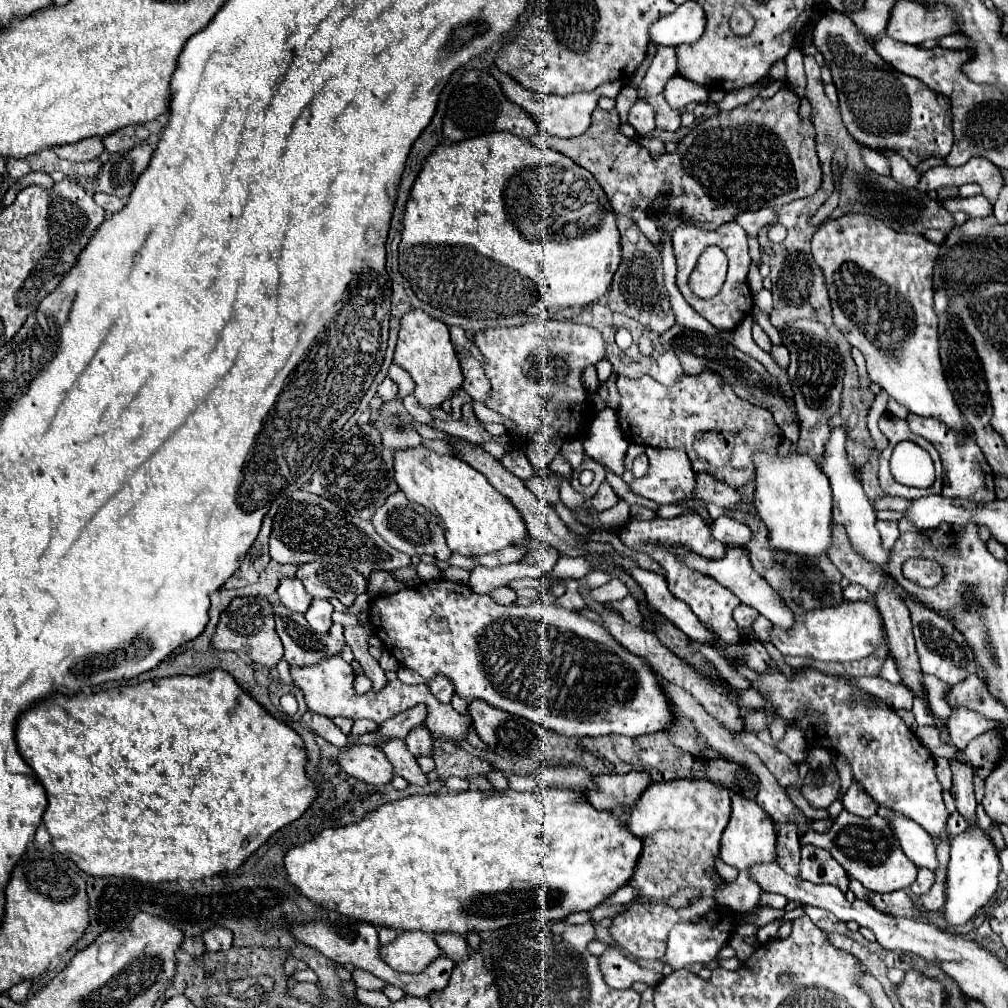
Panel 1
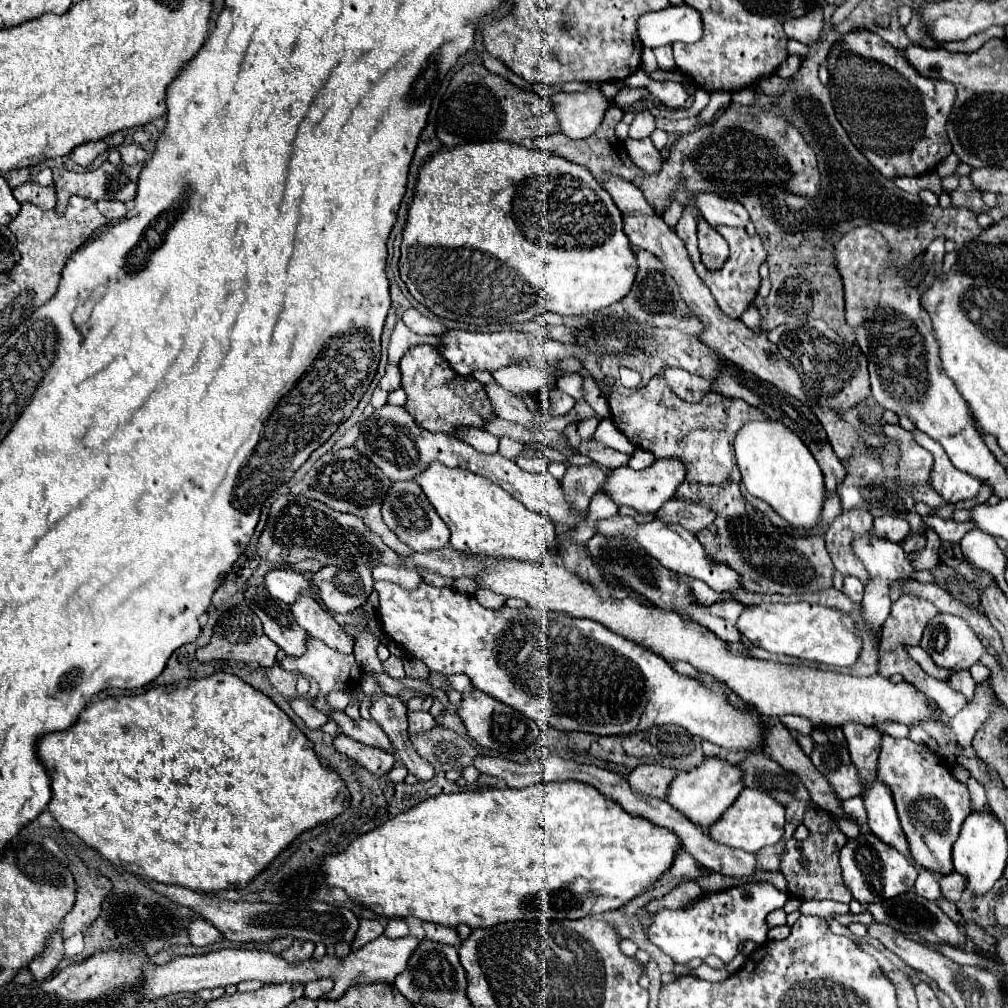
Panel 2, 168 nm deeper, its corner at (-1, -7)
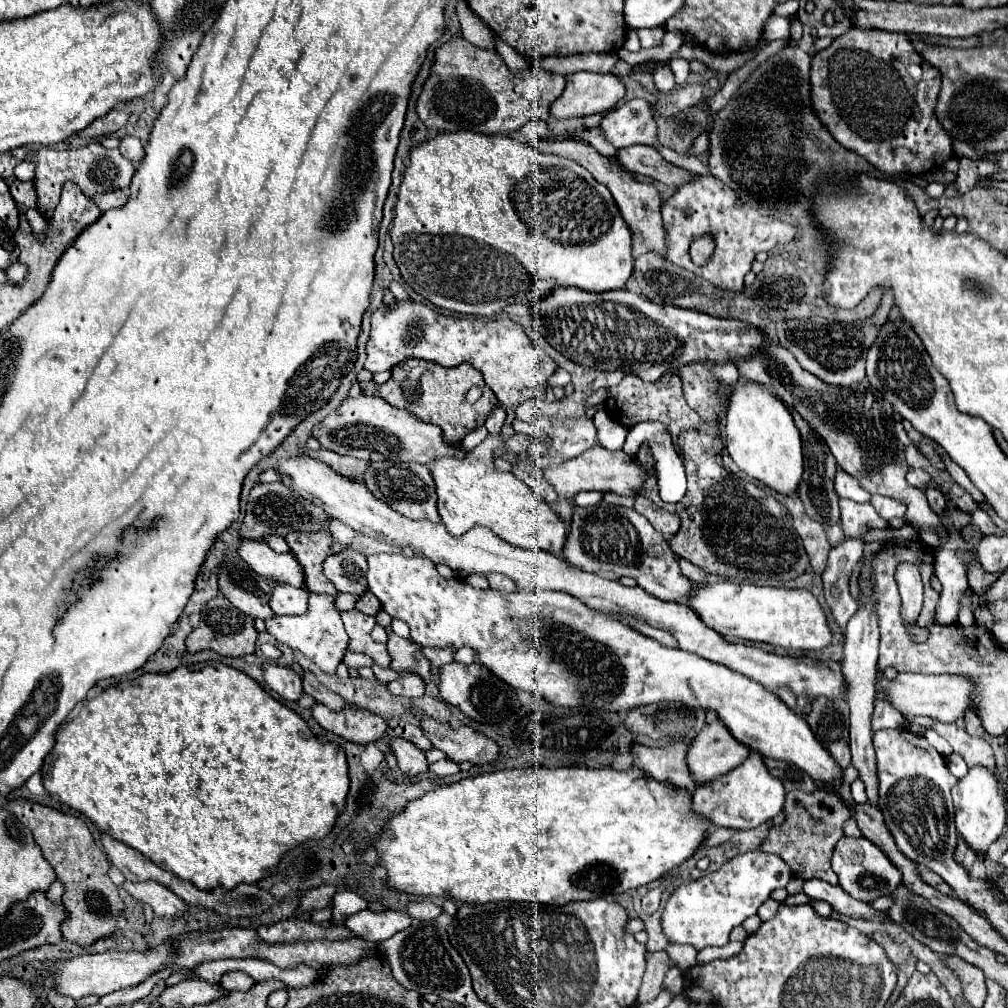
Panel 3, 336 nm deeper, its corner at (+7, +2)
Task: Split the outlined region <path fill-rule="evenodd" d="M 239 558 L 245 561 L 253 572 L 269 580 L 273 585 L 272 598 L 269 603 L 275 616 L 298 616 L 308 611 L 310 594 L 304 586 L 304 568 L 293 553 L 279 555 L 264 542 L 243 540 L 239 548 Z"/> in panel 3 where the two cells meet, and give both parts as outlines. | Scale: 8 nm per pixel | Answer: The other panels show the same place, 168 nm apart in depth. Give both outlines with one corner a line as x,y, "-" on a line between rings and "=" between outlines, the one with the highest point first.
243,540
239,558
273,586
286,583
296,588
305,587
304,568
293,553
279,555
264,542
=
284,583
273,586
269,603
275,616
298,616
308,611
309,598
306,587
296,588

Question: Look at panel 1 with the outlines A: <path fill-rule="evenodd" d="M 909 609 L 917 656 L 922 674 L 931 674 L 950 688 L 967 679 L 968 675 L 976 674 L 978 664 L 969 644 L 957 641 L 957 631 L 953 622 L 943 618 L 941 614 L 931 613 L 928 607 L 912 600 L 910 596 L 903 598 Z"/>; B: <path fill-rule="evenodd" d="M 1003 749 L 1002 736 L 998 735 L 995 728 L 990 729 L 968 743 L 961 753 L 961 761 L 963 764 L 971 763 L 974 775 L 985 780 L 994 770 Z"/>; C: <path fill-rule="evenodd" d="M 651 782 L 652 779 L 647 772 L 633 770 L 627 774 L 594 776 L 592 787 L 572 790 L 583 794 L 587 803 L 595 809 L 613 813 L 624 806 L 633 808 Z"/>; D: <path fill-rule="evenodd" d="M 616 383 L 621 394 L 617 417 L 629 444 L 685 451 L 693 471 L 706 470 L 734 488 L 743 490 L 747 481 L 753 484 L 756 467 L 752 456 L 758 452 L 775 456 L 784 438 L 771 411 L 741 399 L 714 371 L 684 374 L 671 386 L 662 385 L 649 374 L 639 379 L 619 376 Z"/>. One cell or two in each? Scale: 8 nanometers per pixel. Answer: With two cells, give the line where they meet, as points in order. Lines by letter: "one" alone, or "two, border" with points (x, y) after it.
A: one
B: one
C: one
D: one

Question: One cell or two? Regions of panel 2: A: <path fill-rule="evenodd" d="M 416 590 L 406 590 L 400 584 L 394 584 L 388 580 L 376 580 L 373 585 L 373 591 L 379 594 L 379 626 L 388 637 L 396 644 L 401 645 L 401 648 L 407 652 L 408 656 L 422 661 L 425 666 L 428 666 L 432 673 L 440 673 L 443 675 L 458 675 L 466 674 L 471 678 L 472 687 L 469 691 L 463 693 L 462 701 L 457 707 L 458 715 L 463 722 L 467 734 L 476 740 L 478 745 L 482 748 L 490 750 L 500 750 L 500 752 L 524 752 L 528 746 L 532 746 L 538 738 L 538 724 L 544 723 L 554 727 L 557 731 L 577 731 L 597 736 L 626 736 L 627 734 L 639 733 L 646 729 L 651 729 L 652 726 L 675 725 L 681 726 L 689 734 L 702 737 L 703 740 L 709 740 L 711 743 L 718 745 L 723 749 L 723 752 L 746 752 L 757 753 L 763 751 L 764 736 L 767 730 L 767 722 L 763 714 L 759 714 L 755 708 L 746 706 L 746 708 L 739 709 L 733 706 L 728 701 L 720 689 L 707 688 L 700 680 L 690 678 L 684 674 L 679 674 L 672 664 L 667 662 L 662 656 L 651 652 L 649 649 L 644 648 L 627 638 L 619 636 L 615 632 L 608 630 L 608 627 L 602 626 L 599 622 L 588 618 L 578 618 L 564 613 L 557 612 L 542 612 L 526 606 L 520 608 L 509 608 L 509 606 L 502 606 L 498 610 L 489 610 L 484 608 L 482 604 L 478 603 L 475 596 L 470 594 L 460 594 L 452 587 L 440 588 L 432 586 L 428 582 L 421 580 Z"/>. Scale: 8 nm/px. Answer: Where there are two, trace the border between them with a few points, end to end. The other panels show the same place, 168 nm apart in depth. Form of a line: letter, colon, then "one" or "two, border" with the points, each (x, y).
A: two, border (472, 687), (480, 689), (507, 705), (514, 707), (535, 721)

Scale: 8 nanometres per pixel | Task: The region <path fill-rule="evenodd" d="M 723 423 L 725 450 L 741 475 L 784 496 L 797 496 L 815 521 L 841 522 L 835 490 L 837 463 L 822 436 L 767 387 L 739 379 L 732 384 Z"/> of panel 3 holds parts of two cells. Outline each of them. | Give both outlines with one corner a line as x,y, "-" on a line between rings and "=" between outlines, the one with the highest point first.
739,379
732,384
723,423
725,450
741,475
784,496
797,496
804,474
801,435
785,403
767,387
=
789,409
793,421
801,435
804,456
804,474
800,481
797,497
802,500
806,513
815,521
841,522
839,497
835,490
837,463
822,436
794,409

